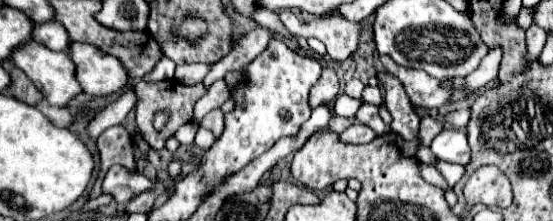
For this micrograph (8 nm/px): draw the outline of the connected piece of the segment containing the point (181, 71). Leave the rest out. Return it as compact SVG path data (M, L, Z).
M190 63L190 65L179 65L175 69L174 81L193 86L194 83L202 83L206 73L212 69L210 63Z

